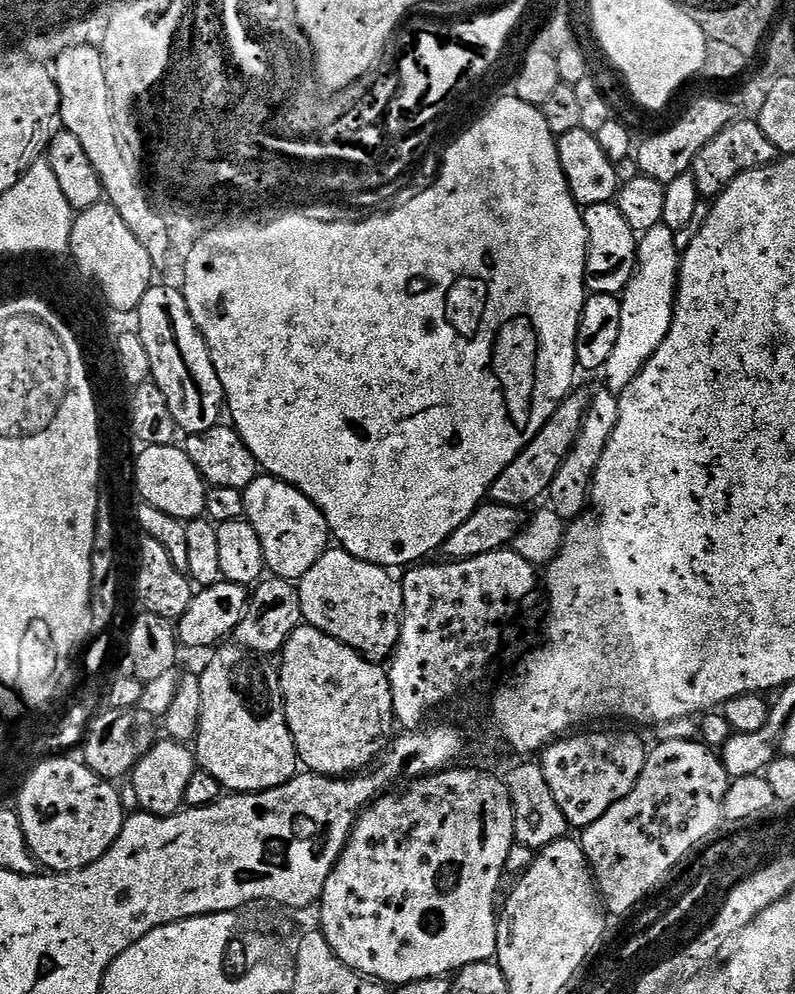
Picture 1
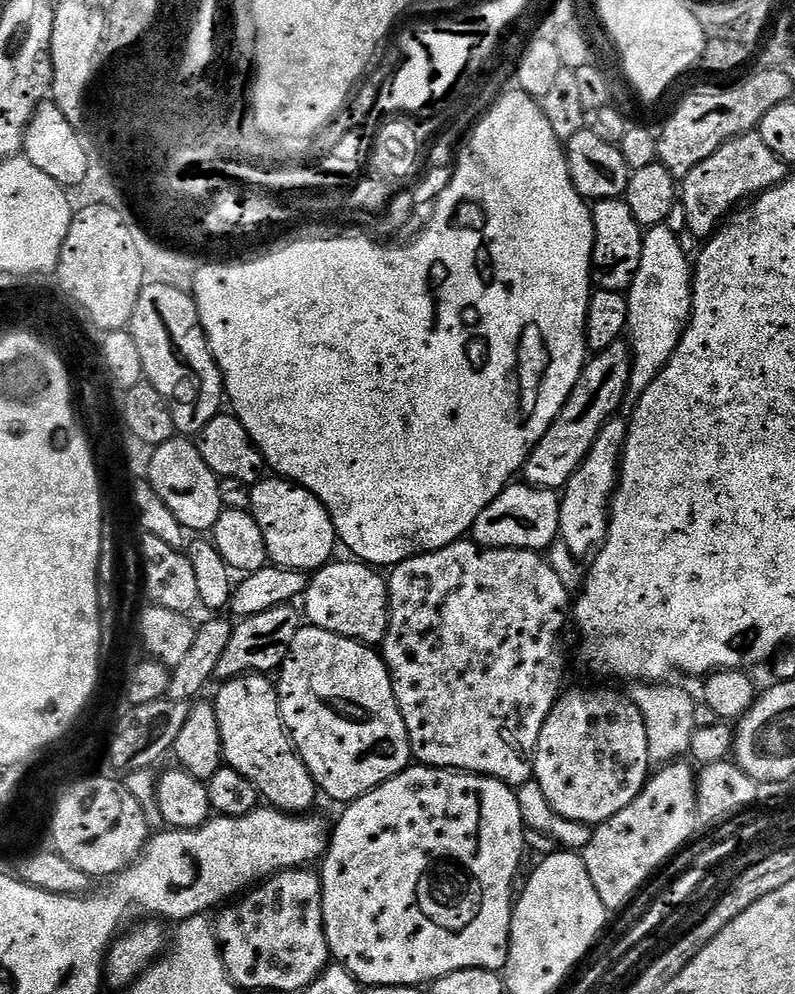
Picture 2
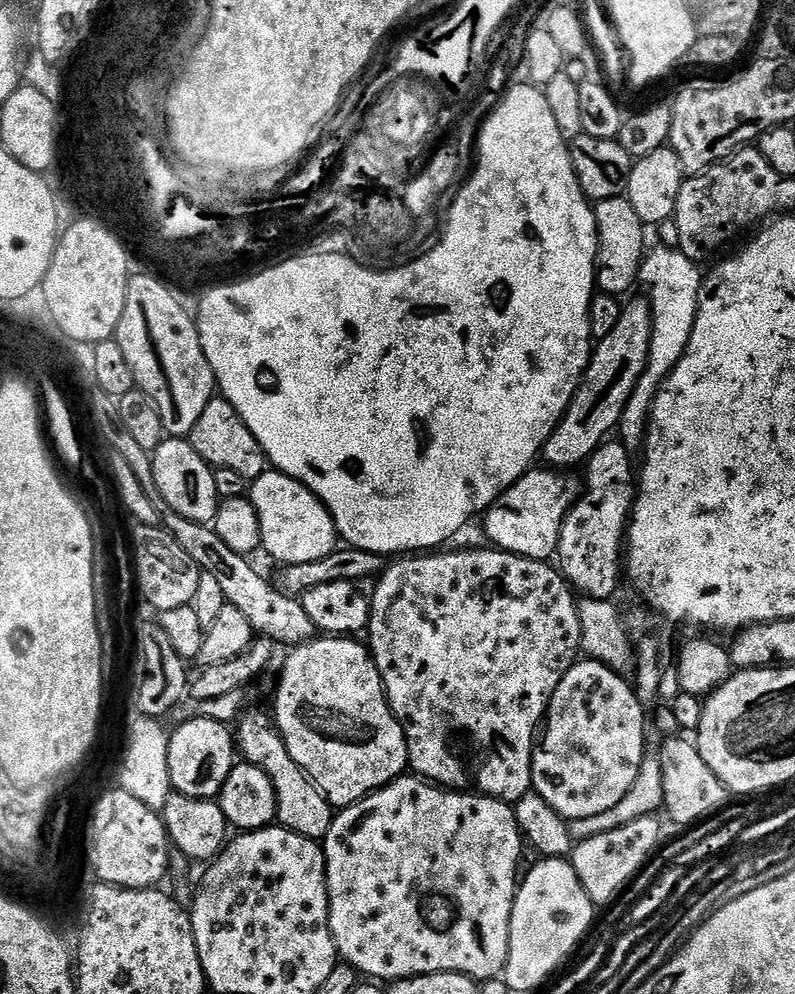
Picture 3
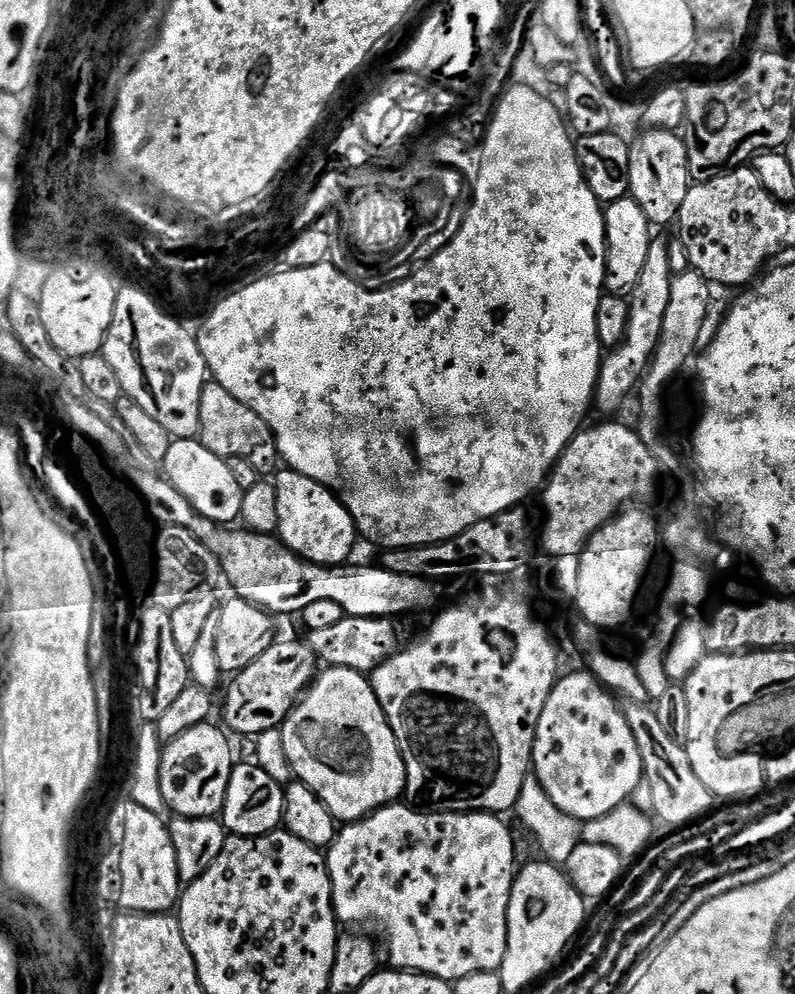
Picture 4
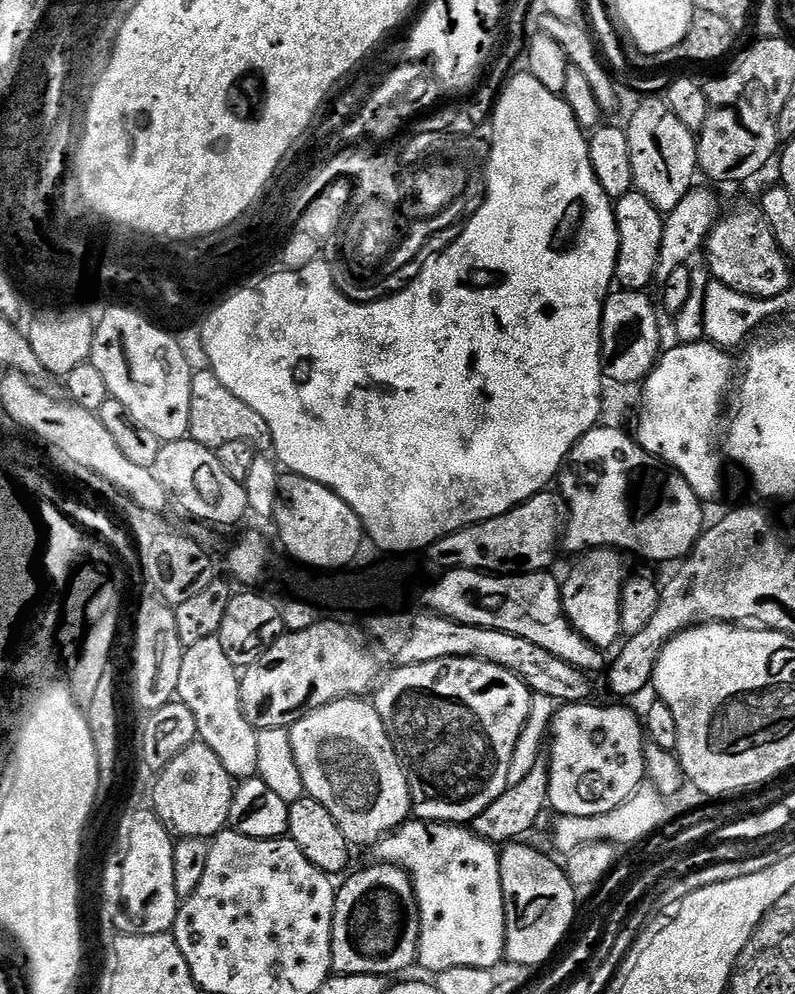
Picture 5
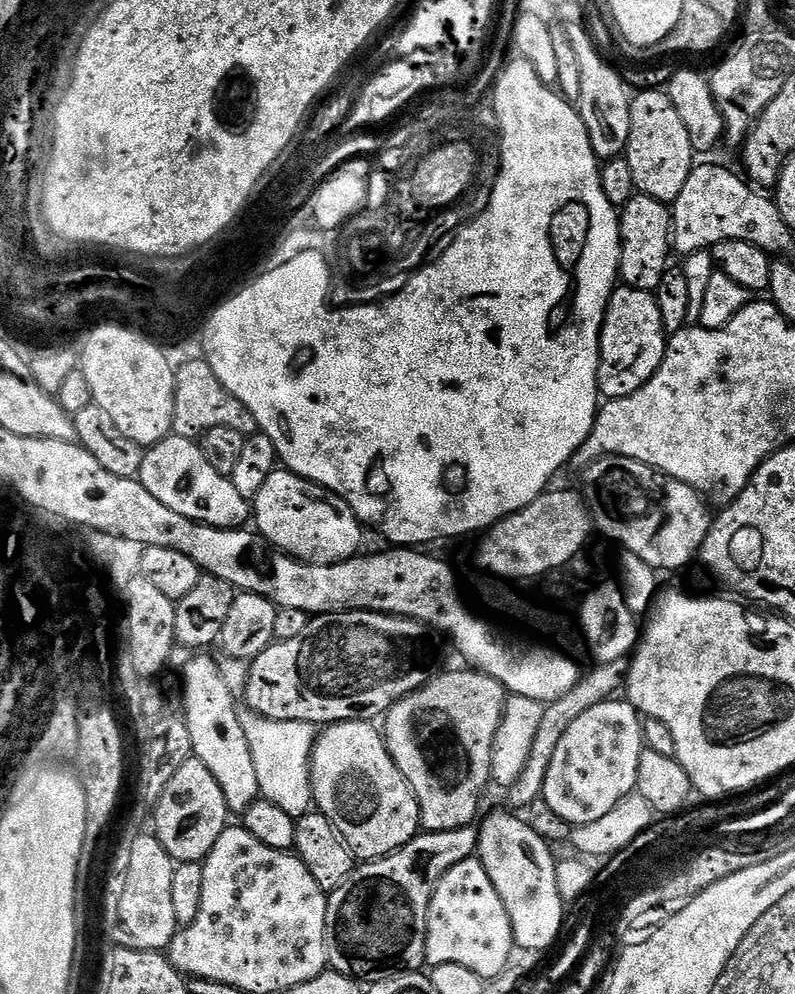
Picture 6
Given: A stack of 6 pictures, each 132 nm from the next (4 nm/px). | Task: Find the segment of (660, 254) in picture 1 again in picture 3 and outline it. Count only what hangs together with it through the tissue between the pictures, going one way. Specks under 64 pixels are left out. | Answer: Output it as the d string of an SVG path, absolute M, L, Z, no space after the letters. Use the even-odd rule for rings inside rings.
M677 251L674 256L664 254L647 257L642 267L639 283L646 286L650 292L648 301L652 308L652 338L651 354L648 360L648 399L656 399L656 393L664 383L665 378L676 368L677 362L683 358L689 346L700 308L700 297L703 295L703 271L701 267L689 260L686 255Z

